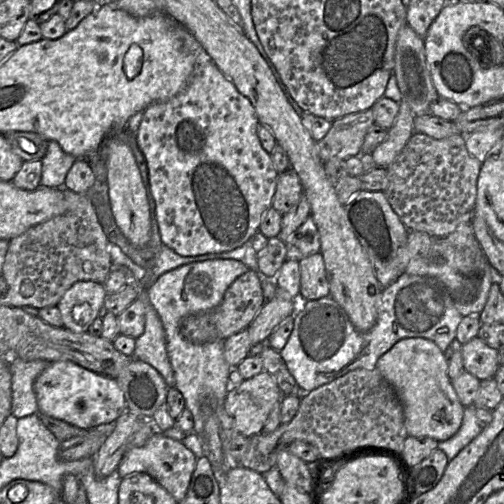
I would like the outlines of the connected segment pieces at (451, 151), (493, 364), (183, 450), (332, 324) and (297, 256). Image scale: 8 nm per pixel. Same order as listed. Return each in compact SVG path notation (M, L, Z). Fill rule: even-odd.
M414 133L387 168L388 186L384 193L395 213L409 231L445 237L462 223L471 223L482 163L466 148L466 135L435 139Z
M475 337L462 347L464 370L480 381L494 378L500 367L499 351Z
M157 431L143 446L127 450L116 471L121 478L135 473L149 475L179 503L186 495L198 458L181 441L166 437L162 432Z
M404 273L383 289L376 323L367 332L358 331L331 296L302 301L294 314L291 335L279 352L297 384L309 393L352 370L375 369L379 358L404 338L429 339L445 353L456 338L462 318L449 294L435 279Z
M311 215L286 240L285 246L287 260L299 262L308 256L320 253L320 236Z

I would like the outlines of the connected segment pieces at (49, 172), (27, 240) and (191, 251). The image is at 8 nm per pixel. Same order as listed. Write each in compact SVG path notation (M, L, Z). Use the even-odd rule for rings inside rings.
M48 142L47 152L42 161L42 177L40 185L48 188L64 187L68 171L77 160L63 151L58 142Z
M64 187L66 211L37 224L9 240L3 264L3 276L8 284L4 296L6 306L37 309L57 306L64 293L76 282L94 281L104 285L112 261L107 251L107 239L95 209L85 194Z
M207 58L199 60L196 70L184 90L169 100L151 104L144 110L136 133L136 141L147 163L150 191L155 202L155 215L163 245L181 256L229 252L251 240L259 231L265 213L272 207L279 173L274 167L271 154L267 153L260 143L257 135L258 126L258 117L250 100L239 93L232 81Z

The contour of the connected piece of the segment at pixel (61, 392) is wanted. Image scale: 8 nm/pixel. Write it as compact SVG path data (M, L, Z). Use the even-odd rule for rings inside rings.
M51 362L36 379L34 390L39 413L81 429L111 428L119 416L128 410L124 394L114 378L87 370L73 362Z

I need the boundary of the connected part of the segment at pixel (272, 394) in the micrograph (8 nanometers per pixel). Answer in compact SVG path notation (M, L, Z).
M262 371L248 380L243 380L239 386L231 387L226 394L224 409L235 430L243 436L251 437L262 432L273 406L281 398L282 392L275 379Z

